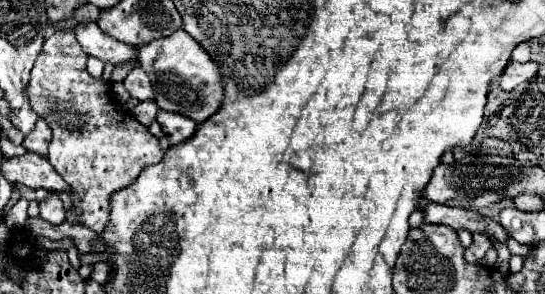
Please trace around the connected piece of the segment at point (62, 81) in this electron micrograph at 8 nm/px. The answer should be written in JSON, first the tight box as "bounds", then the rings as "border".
{"bounds":[25,29,163,233],"border":[[[57,29],[51,37],[45,39],[43,49],[31,69],[29,85],[25,87],[25,95],[29,97],[29,103],[33,105],[33,111],[39,117],[45,117],[53,139],[49,143],[49,161],[57,169],[57,173],[65,179],[65,183],[71,187],[69,199],[71,207],[65,213],[67,223],[79,223],[95,233],[99,233],[105,223],[109,221],[109,197],[113,191],[127,187],[137,173],[151,163],[157,163],[163,159],[163,151],[159,147],[159,141],[155,135],[149,133],[145,125],[141,125],[129,111],[119,107],[119,103],[113,99],[111,85],[103,77],[91,77],[85,69],[87,53],[81,49],[81,45],[75,39],[75,33],[69,29]]]}

